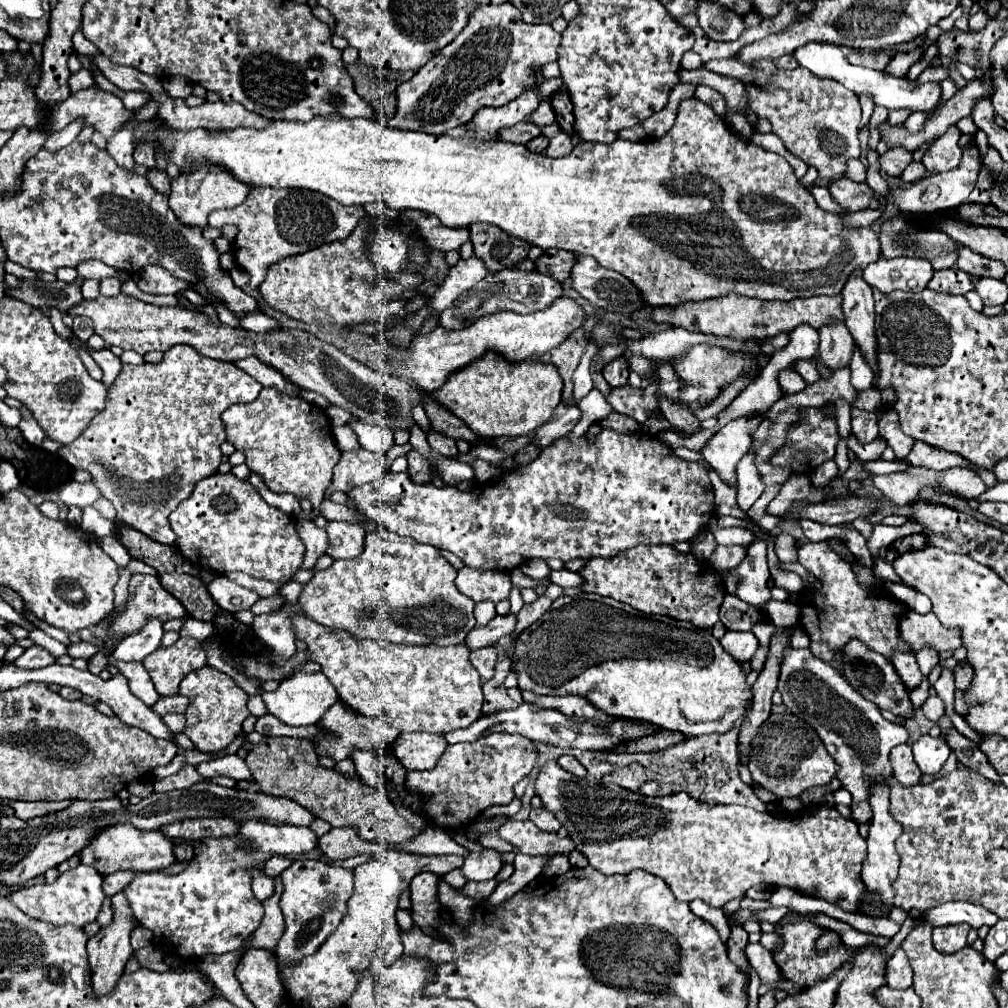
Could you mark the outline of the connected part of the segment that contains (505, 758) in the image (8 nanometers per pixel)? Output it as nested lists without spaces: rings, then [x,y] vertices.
[[[490,734],[488,738],[478,738],[470,744],[454,744],[444,750],[436,768],[424,772],[408,772],[408,786],[412,790],[424,790],[424,794],[432,794],[432,802],[428,802],[428,818],[432,818],[442,828],[462,828],[478,818],[490,806],[510,804],[514,798],[514,784],[520,782],[536,762],[536,748],[532,740],[518,734]]]

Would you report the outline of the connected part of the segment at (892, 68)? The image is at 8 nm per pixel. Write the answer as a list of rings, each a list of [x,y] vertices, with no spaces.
[[[914,50],[914,52],[908,52],[908,54],[894,54],[892,62],[888,62],[884,72],[890,74],[890,76],[896,76],[896,78],[902,78],[904,74],[908,74],[912,64],[922,60],[922,56],[924,56],[924,50]]]

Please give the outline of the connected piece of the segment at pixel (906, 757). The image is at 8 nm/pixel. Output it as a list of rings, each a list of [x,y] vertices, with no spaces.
[[[908,744],[896,746],[890,752],[890,764],[894,768],[894,778],[904,784],[904,786],[912,786],[920,782],[920,770],[912,758],[912,748]]]

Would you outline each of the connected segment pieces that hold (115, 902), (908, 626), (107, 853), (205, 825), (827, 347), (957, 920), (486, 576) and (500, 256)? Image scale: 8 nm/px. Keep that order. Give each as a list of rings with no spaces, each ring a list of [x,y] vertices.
[[[122,892],[112,896],[112,910],[114,910],[112,922],[108,926],[102,926],[100,932],[88,940],[88,956],[90,956],[90,966],[92,966],[92,986],[94,986],[96,994],[110,994],[114,990],[118,978],[124,972],[126,960],[134,952],[130,946],[130,932],[134,930],[136,924],[134,924],[132,908],[128,906],[128,898]]]
[[[908,612],[900,622],[900,634],[914,650],[932,646],[938,652],[946,652],[962,646],[960,630],[944,628],[932,612],[924,616],[916,612]]]
[[[114,824],[102,828],[88,844],[88,852],[80,852],[80,864],[92,866],[102,876],[108,876],[116,870],[160,870],[176,862],[174,842],[168,840],[160,830],[142,832],[132,824]]]
[[[186,818],[186,820],[162,826],[168,838],[172,840],[180,838],[186,842],[200,842],[208,836],[214,836],[214,838],[230,836],[230,834],[236,834],[238,828],[240,824],[230,818]]]
[[[836,322],[836,326],[824,326],[818,330],[820,334],[820,348],[818,360],[830,370],[840,370],[850,364],[854,352],[854,340],[846,328],[846,324]]]
[[[946,902],[928,910],[922,920],[916,920],[916,926],[924,922],[932,926],[968,924],[970,928],[980,928],[980,926],[994,926],[998,918],[990,910],[984,910],[982,906],[970,904],[970,902]]]
[[[462,568],[456,576],[458,590],[468,596],[472,602],[500,602],[508,600],[508,594],[512,590],[510,574],[504,570],[472,570]]]
[[[476,222],[470,228],[470,240],[474,244],[474,254],[488,264],[490,272],[504,270],[504,266],[516,266],[528,254],[528,242],[504,234],[504,230]]]

